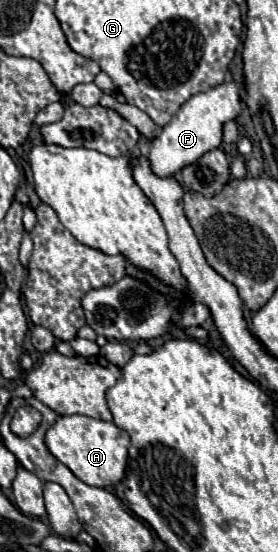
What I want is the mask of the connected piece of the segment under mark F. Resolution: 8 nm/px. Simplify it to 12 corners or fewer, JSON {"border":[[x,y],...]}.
{"border":[[234,81],[192,95],[150,143],[158,177],[222,145]]}

